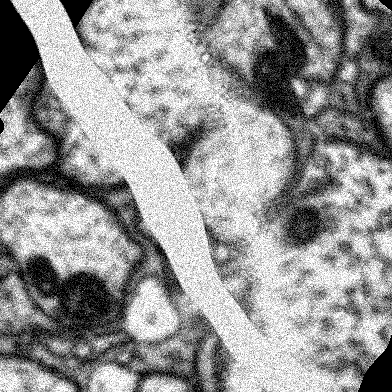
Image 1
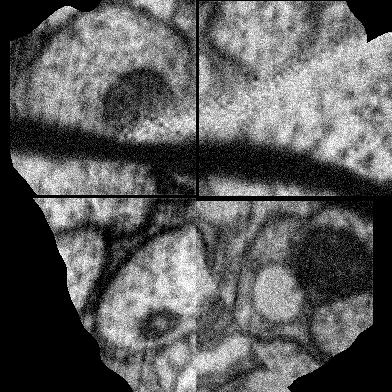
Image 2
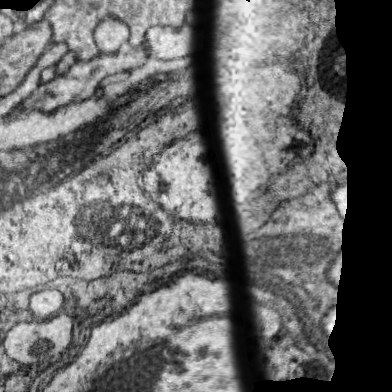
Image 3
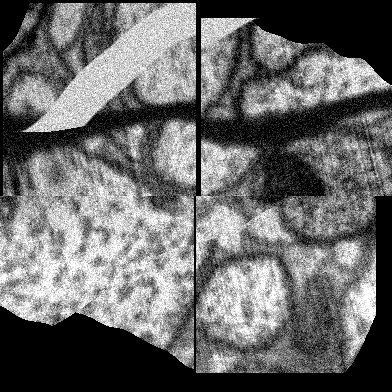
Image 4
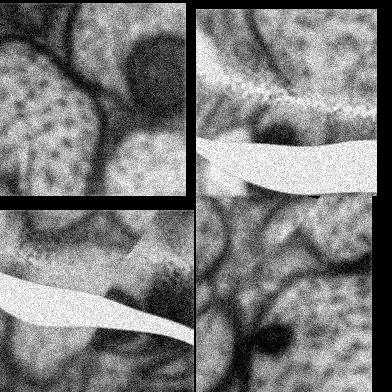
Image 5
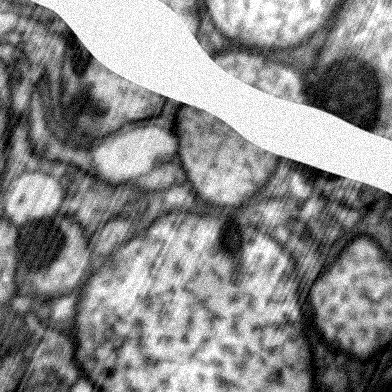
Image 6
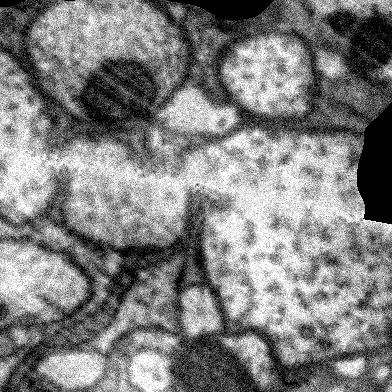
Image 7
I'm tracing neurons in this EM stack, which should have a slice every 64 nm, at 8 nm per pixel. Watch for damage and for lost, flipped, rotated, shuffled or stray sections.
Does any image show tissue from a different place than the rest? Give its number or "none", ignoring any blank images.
3

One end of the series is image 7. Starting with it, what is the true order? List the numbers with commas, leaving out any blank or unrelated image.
7, 4, 2, 6, 5, 1

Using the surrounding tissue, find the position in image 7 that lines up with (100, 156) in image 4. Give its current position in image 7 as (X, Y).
(207, 279)

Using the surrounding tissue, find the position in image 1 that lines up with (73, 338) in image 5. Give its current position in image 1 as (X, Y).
(43, 240)

